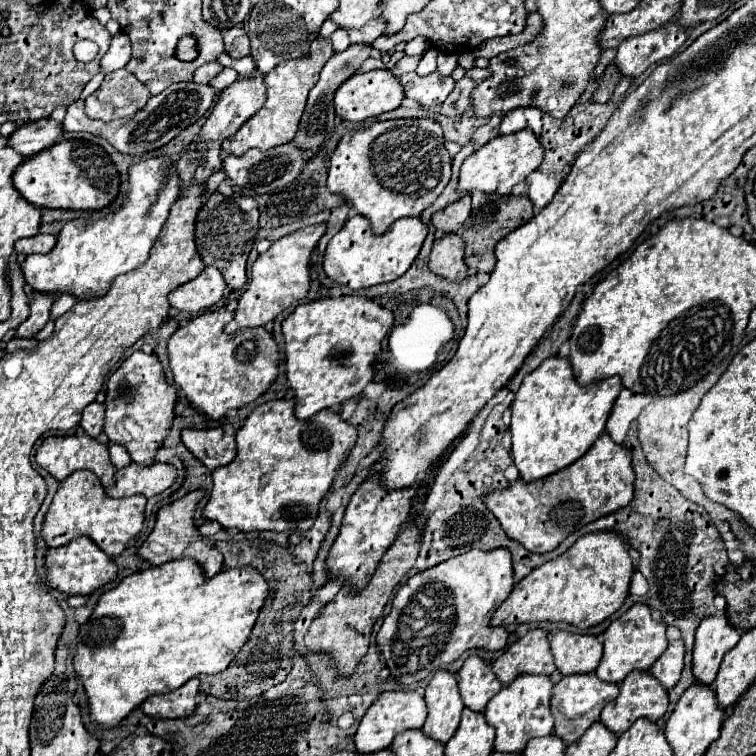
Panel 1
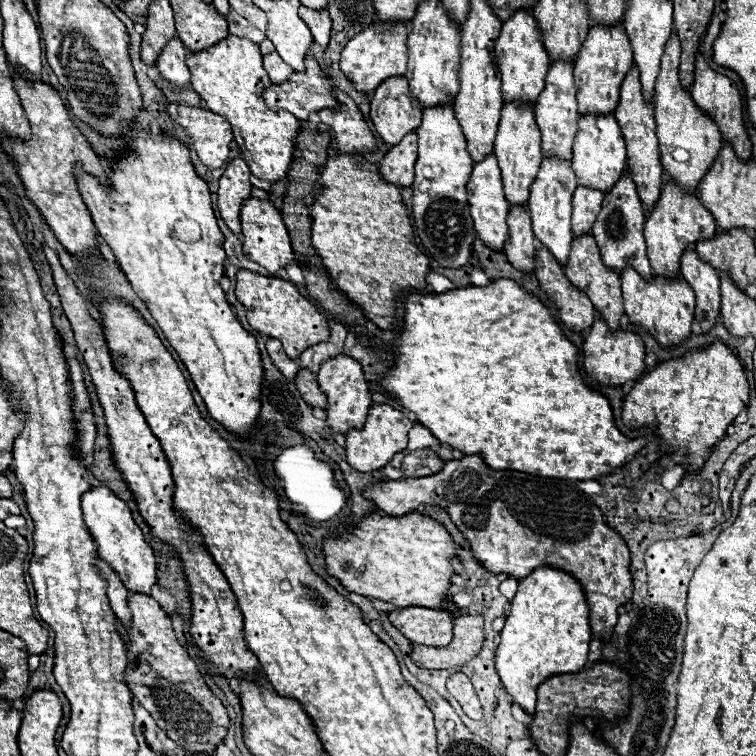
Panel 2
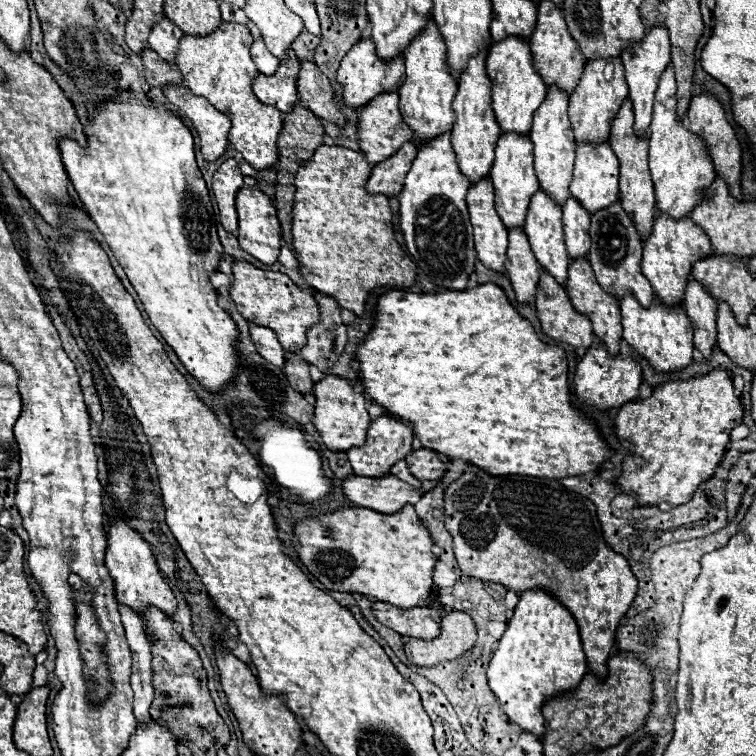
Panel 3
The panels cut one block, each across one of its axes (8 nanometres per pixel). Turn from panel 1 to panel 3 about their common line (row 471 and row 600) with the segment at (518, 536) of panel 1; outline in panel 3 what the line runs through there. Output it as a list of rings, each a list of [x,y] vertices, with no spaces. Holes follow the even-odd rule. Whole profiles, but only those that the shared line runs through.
[[[470,466],[458,480],[446,486],[444,518],[464,576],[504,584],[516,594],[532,588],[544,588],[554,594],[572,612],[580,626],[588,668],[598,678],[606,678],[606,660],[614,652],[614,634],[628,606],[634,602],[638,580],[632,574],[628,560],[606,544],[596,516],[596,506],[586,496],[562,486],[558,480],[520,474],[492,476]]]

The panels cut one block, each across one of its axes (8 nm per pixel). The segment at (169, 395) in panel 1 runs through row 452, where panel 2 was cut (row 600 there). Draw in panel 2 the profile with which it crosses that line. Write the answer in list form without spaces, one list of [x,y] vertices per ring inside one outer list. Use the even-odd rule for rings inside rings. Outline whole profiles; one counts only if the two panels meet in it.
[[[132,594],[130,596],[130,610],[132,610],[132,630],[128,632],[128,668],[126,668],[126,682],[132,690],[134,698],[144,706],[150,716],[156,720],[156,724],[174,740],[180,742],[190,754],[214,754],[216,746],[222,744],[222,740],[228,734],[228,714],[222,702],[212,694],[208,684],[204,682],[198,666],[188,656],[186,648],[180,646],[180,642],[174,636],[172,622],[168,614],[160,608],[160,604],[144,594]]]

